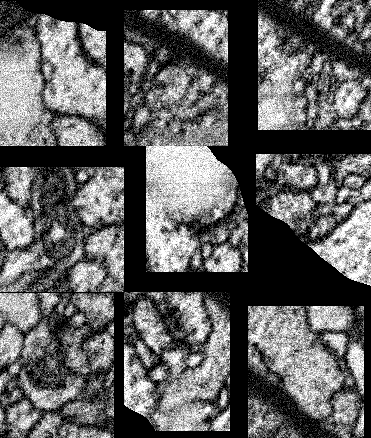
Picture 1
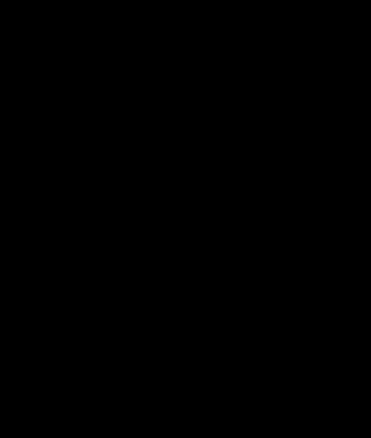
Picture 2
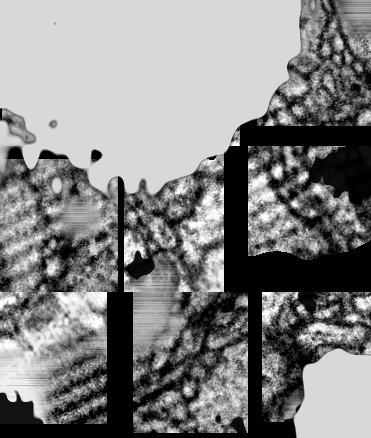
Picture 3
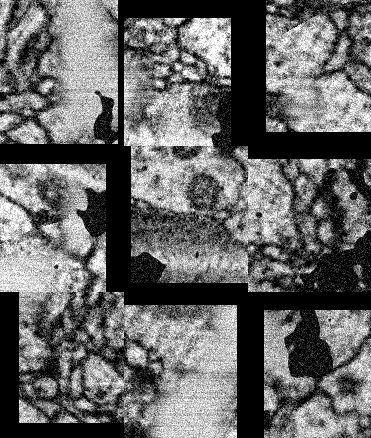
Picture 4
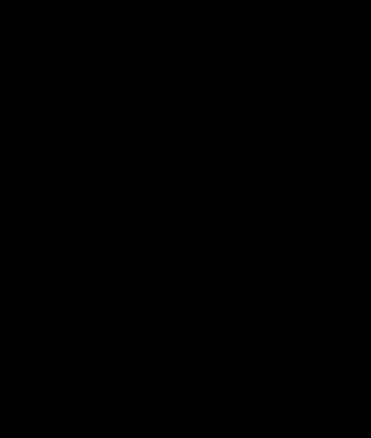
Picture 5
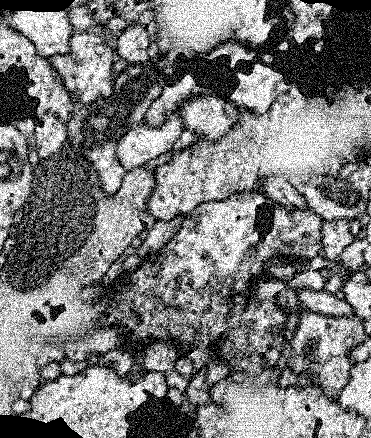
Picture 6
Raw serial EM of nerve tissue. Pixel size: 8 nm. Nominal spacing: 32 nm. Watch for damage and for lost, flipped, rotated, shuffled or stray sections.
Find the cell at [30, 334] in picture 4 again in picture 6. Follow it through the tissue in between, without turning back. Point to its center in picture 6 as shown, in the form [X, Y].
[321, 345]

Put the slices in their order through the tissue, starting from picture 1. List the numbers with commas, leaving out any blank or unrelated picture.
1, 6, 3, 4

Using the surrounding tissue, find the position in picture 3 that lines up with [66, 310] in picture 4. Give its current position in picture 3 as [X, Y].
[329, 321]

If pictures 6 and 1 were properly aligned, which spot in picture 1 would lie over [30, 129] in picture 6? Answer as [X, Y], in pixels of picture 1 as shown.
[107, 283]

